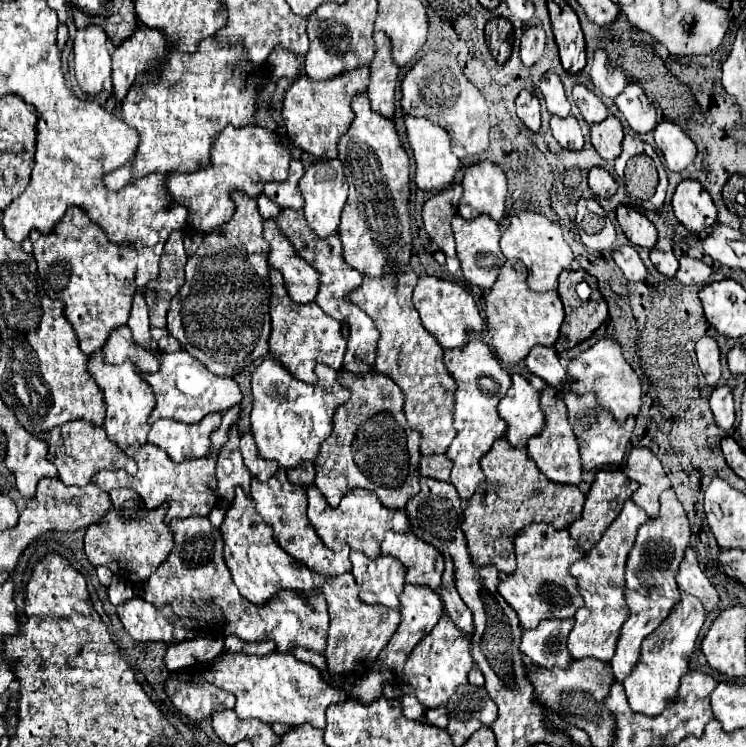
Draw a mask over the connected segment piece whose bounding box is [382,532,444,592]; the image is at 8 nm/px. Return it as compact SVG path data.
M388 532L382 542L382 554L398 558L406 566L406 584L428 586L434 592L440 590L444 572L444 556L414 534Z

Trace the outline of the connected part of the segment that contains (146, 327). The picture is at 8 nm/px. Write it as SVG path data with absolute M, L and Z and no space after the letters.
M136 292L134 296L134 304L132 304L132 314L128 320L128 326L134 334L134 338L138 342L144 342L144 346L152 346L152 350L156 350L156 342L150 338L150 322L148 322L148 308L144 302L142 292Z

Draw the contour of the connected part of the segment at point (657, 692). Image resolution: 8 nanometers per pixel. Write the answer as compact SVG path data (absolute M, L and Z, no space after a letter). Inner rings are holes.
M682 594L682 600L676 604L672 614L664 620L660 628L656 628L644 642L642 642L642 654L636 666L632 668L632 674L622 682L626 690L628 704L634 712L646 714L646 716L658 716L662 714L670 704L676 702L680 678L688 672L688 662L694 652L694 644L698 638L698 632L704 624L706 612L698 598L692 598L690 594Z

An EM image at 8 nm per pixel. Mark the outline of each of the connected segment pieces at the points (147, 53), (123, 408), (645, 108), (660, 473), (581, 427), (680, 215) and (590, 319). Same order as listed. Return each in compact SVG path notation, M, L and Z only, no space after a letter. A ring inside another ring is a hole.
M138 24L132 38L122 42L112 54L112 84L114 84L116 102L122 104L122 100L126 98L126 94L128 94L140 72L156 72L156 68L160 64L160 58L164 58L166 54L168 54L166 38L160 32L146 30L142 24Z
M92 354L88 366L104 394L104 402L106 402L104 428L108 432L108 438L112 438L112 442L116 442L122 450L126 450L132 444L146 444L146 436L150 432L148 416L154 410L152 388L146 384L144 378L140 378L132 370L130 362L124 362L120 366L104 366L104 362L100 362L100 354Z
M628 84L614 102L636 134L648 134L656 128L656 108L638 84Z
M632 448L626 458L624 474L640 484L640 488L632 494L632 502L640 506L648 518L656 518L660 504L660 494L670 488L670 480L660 464L660 460L648 448Z
M564 388L564 404L568 408L568 420L570 426L574 430L574 436L580 444L580 458L582 458L582 468L584 470L598 470L602 466L620 466L632 436L632 428L634 428L634 418L628 418L626 424L620 424L612 418L612 414L608 410L604 410L598 400L596 394L576 394L570 388Z
M682 180L676 186L672 208L682 226L690 232L702 232L716 222L716 206L710 194L696 180Z
M572 270L560 276L558 294L564 302L566 318L560 328L560 338L554 344L556 352L564 352L568 348L574 348L582 340L590 338L602 322L608 318L608 306L598 290L598 282L594 276L590 276L586 270ZM578 282L588 282L592 288L590 300L580 300L576 294Z

